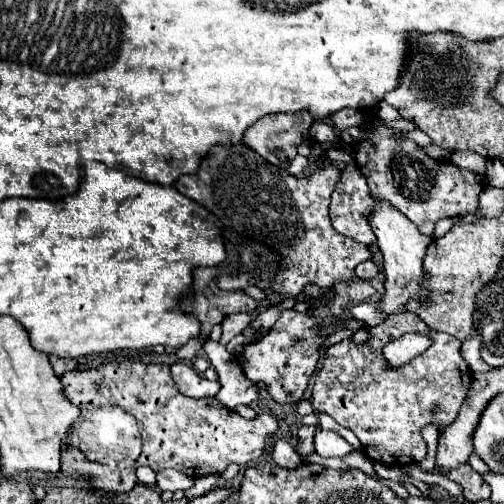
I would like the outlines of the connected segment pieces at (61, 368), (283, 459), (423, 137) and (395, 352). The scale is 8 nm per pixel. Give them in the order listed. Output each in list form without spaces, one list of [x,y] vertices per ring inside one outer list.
[[[50,356],[50,362],[52,362],[54,372],[56,372],[58,376],[62,376],[64,372],[70,372],[70,370],[76,370],[76,368],[78,368],[78,360],[68,360],[68,358]]]
[[[280,438],[280,440],[276,440],[274,454],[272,454],[272,460],[274,460],[278,466],[286,468],[286,470],[296,470],[296,468],[302,464],[300,456],[294,452],[292,444],[290,444],[286,438]]]
[[[415,129],[413,131],[408,131],[406,133],[400,133],[398,134],[398,138],[408,138],[414,142],[416,142],[418,145],[424,147],[428,146],[431,143],[431,139],[421,130]]]
[[[418,332],[402,334],[398,340],[392,340],[382,348],[386,366],[396,370],[408,364],[412,358],[416,358],[416,354],[420,356],[430,344],[432,344],[432,338],[428,334],[418,334]]]

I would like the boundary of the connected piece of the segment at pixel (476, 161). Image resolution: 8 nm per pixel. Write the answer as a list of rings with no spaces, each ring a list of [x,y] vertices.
[[[458,150],[452,154],[452,164],[466,168],[466,170],[474,170],[480,174],[486,174],[486,158],[482,158],[476,152],[470,150]]]

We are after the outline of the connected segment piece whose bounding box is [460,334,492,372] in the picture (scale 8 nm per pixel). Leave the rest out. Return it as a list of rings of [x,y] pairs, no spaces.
[[[476,334],[476,336],[468,338],[468,340],[464,340],[462,346],[460,346],[462,358],[466,360],[466,364],[470,366],[472,372],[486,372],[486,370],[492,370],[490,366],[484,366],[478,348],[480,348],[480,334]]]

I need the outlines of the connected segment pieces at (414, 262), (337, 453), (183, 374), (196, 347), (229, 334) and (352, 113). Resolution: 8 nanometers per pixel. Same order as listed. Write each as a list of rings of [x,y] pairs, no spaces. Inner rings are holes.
[[[374,198],[374,206],[368,216],[368,224],[372,226],[376,238],[378,238],[378,248],[384,256],[384,274],[386,274],[386,292],[380,302],[380,310],[386,314],[396,314],[404,312],[406,304],[410,298],[420,298],[420,270],[422,270],[422,258],[426,254],[428,244],[432,242],[430,236],[420,234],[420,230],[392,204]]]
[[[318,430],[318,434],[316,434],[314,440],[316,440],[316,452],[320,456],[324,456],[324,458],[330,458],[330,456],[344,458],[344,456],[348,456],[348,454],[354,452],[354,448],[342,436],[338,436],[336,432]]]
[[[182,362],[172,364],[170,374],[172,374],[180,394],[184,394],[188,398],[208,398],[208,396],[216,396],[216,392],[220,390],[220,382],[206,380],[194,368],[190,368]]]
[[[192,340],[192,342],[188,342],[186,346],[182,346],[180,350],[176,350],[176,356],[180,358],[180,360],[194,360],[196,358],[196,354],[200,352],[200,340]]]
[[[238,312],[238,314],[230,314],[224,322],[222,322],[222,338],[220,338],[220,344],[228,344],[234,336],[242,334],[244,328],[248,328],[252,322],[252,314],[244,314],[244,312]]]
[[[342,108],[342,110],[334,112],[330,118],[338,130],[344,130],[350,126],[360,126],[360,122],[362,122],[362,114],[354,108]]]

